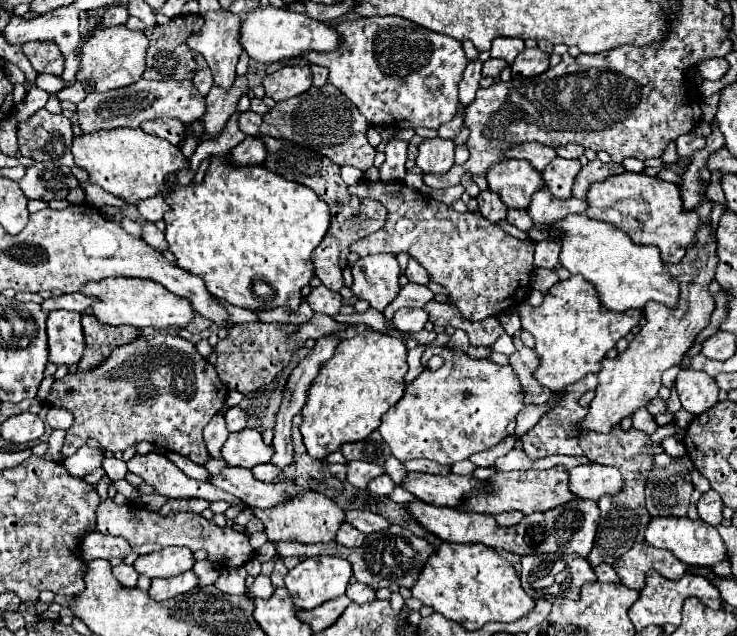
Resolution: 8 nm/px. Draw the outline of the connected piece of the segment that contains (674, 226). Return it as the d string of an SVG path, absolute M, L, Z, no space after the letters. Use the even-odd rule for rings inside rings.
M622 172L612 178L606 178L604 182L592 184L586 202L588 202L586 214L592 220L604 220L616 224L634 240L634 244L658 246L662 262L670 262L670 264L676 264L684 258L688 244L696 240L698 226L710 220L710 210L712 210L712 202L704 200L700 208L696 208L694 212L684 212L680 190L676 184L662 182L660 178L636 174L636 172ZM616 212L620 214L620 218L612 216Z

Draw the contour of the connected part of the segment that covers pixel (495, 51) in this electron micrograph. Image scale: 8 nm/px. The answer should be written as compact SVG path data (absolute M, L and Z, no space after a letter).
M496 38L492 42L492 58L504 58L508 60L510 64L514 62L514 58L518 56L518 52L524 50L524 40L520 38Z

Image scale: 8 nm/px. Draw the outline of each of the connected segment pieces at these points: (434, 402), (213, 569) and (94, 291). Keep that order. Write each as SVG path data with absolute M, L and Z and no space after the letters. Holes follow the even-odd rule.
M426 348L422 356L424 372L404 390L404 396L382 416L380 434L384 442L390 446L392 456L400 462L412 458L426 458L438 464L454 464L458 460L466 460L468 456L488 450L508 438L506 426L516 418L516 414L524 406L524 390L514 374L512 366L500 366L492 360L474 360L464 352L456 352L452 348ZM432 356L440 356L444 362L440 368L430 370L428 360Z
M208 560L196 562L196 566L194 566L192 570L194 570L194 574L198 574L198 582L200 582L200 586L214 584L216 578L220 576L220 568L218 568L218 564L212 564L212 562L208 562Z
M104 278L100 282L88 282L80 288L80 292L96 298L92 304L94 316L110 326L130 324L136 328L186 328L194 320L192 304L186 298L172 294L158 282L142 278Z

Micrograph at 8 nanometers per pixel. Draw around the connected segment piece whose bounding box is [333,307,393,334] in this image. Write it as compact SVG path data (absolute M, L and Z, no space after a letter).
M370 307L364 313L353 313L351 315L338 314L333 317L337 322L346 323L349 325L366 324L373 330L387 334L389 330L389 324L393 324L392 321L387 320L382 313L376 309Z

